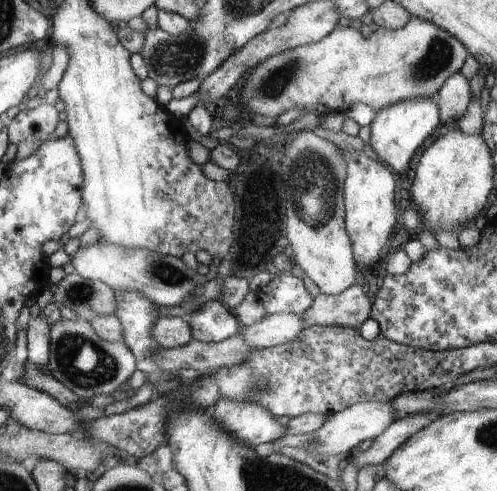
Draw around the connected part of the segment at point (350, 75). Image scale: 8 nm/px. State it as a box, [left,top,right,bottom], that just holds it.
[237,17,468,117]

